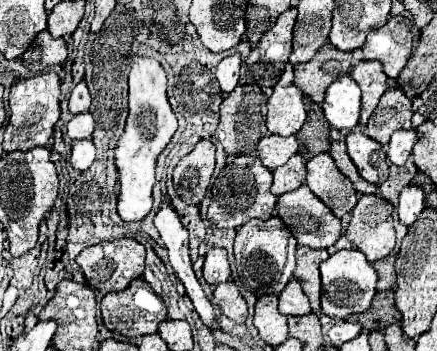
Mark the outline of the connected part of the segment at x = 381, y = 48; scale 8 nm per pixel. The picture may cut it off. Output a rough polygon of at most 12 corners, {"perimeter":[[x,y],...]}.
{"perimeter":[[391,16],[363,44],[397,78],[413,52],[411,22]]}

